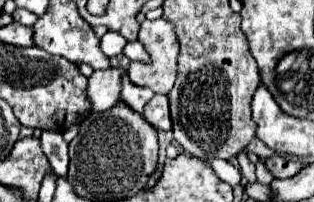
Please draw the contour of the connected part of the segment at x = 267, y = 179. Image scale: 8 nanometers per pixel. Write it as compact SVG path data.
M260 160L255 164L255 174L257 177L257 182L263 185L269 185L275 179L265 167L264 162Z

